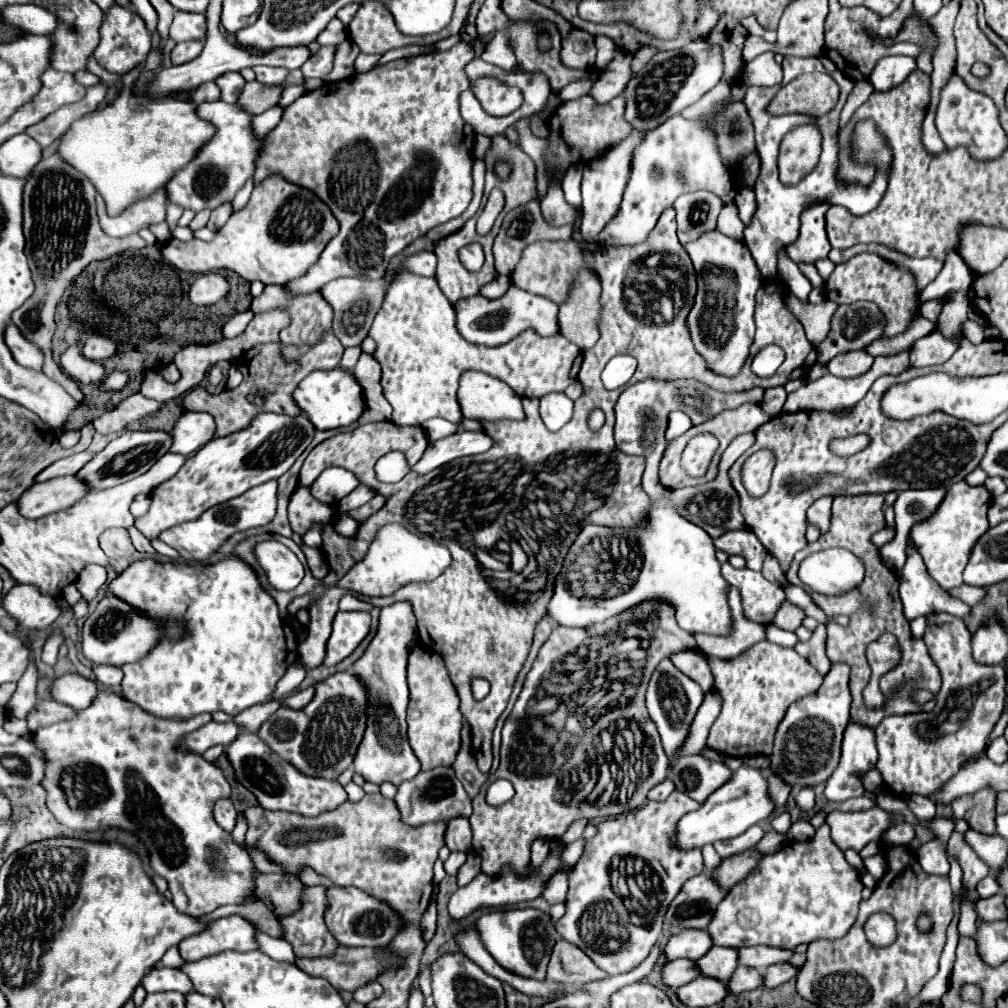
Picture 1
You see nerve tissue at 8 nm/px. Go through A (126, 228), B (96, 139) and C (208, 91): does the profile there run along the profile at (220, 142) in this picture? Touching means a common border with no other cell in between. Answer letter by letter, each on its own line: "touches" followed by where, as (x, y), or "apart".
A: touches (166, 196)
B: touches (199, 147)
C: touches (207, 101)

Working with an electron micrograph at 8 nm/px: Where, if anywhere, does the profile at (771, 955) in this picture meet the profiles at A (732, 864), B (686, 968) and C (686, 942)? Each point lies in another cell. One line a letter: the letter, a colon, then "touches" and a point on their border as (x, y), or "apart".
A: apart
B: apart
C: apart

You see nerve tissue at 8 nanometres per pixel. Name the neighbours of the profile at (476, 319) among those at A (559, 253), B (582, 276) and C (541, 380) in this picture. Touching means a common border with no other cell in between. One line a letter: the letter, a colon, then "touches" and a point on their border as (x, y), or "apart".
A: touches (534, 294)
B: touches (557, 319)
C: touches (495, 345)

